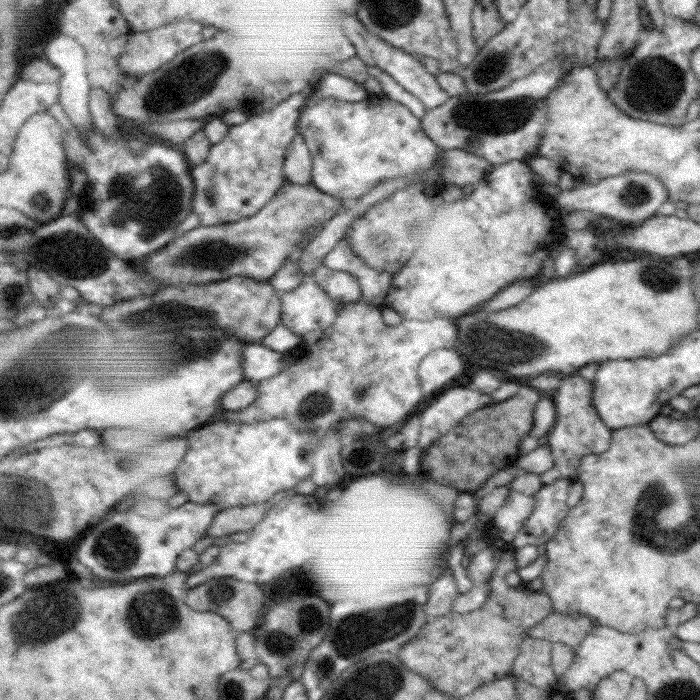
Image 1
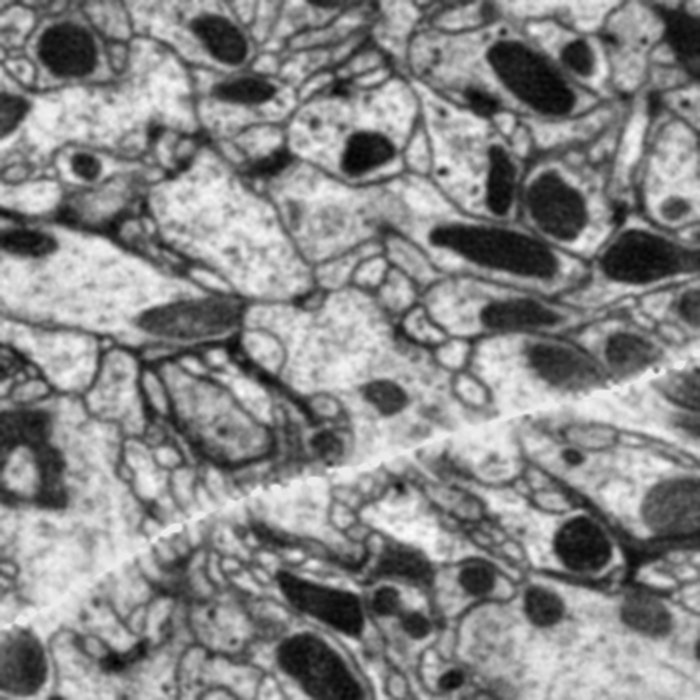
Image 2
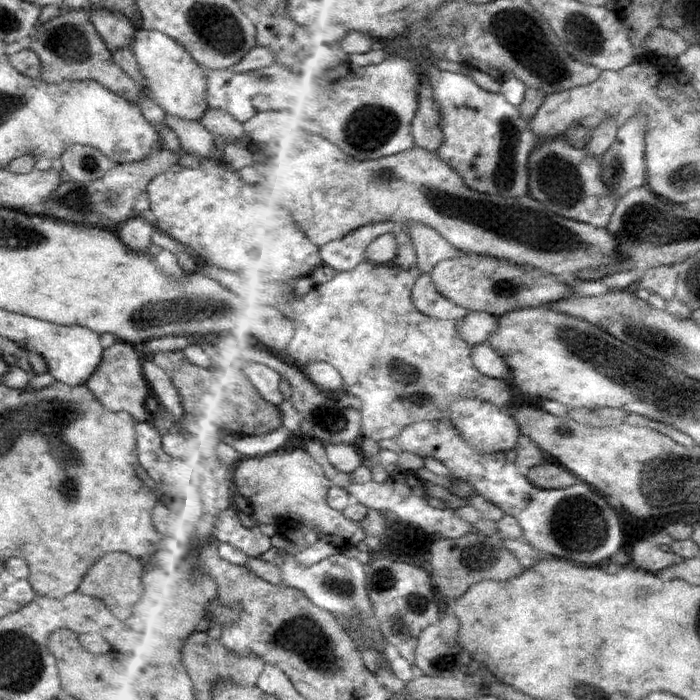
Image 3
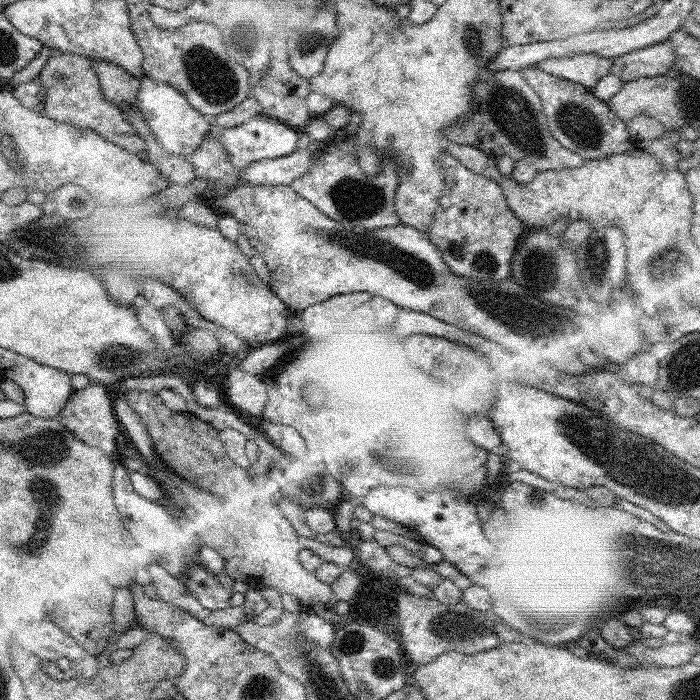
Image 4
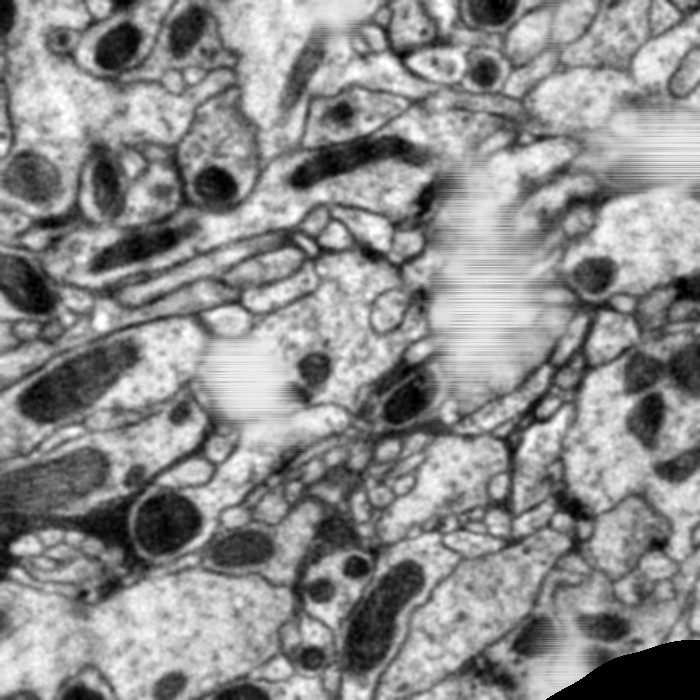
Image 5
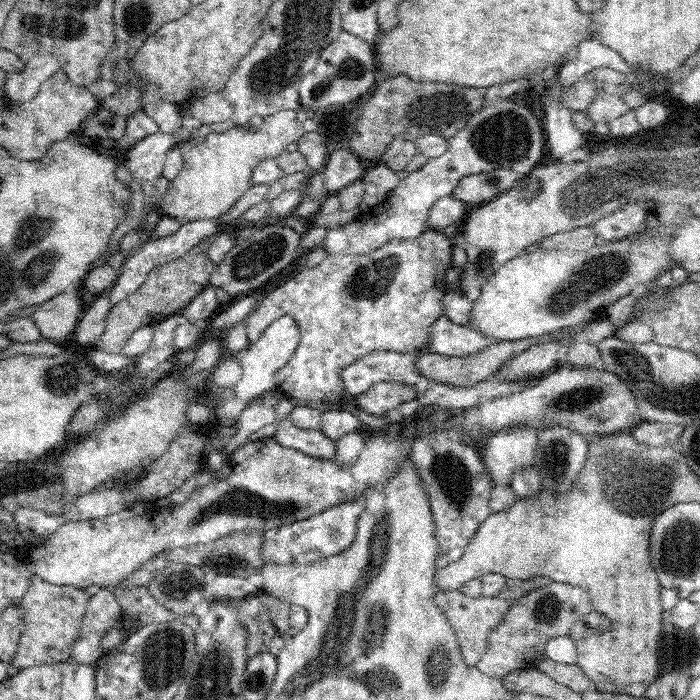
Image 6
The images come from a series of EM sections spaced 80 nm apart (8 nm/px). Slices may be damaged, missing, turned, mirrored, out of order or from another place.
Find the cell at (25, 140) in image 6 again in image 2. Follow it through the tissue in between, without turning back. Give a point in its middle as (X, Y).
(123, 584)

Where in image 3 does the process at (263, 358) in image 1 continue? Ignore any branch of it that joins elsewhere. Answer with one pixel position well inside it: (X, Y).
(478, 328)

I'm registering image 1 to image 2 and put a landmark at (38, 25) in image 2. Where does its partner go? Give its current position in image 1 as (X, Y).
(683, 62)

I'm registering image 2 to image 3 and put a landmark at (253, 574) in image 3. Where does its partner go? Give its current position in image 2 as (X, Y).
(255, 592)

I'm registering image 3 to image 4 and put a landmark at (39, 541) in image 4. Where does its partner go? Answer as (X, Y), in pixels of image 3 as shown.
(75, 505)

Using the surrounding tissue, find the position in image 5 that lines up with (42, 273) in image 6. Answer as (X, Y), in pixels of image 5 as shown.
(625, 379)

